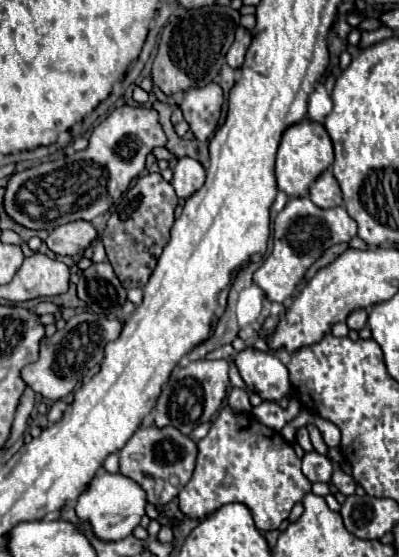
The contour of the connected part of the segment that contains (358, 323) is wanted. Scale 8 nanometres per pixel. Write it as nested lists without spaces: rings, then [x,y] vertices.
[[[355,309],[355,311],[347,317],[345,323],[349,325],[349,329],[361,331],[361,329],[365,327],[365,323],[367,323],[367,311],[365,311],[365,309]]]

